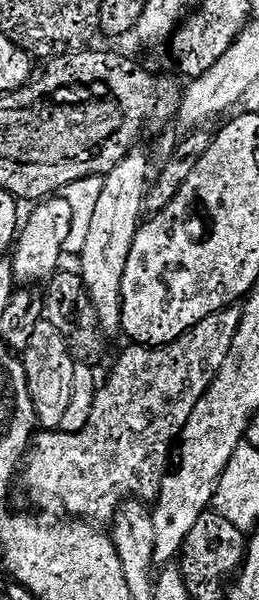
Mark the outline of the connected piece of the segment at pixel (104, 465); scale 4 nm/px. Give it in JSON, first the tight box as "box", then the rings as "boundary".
{"box":[22,320,220,517],"boundary":[[[204,320],[201,324],[191,325],[190,330],[185,331],[184,335],[179,336],[173,344],[164,344],[161,348],[149,348],[147,346],[128,346],[128,349],[116,360],[116,365],[112,368],[112,373],[108,376],[108,381],[96,392],[96,397],[92,400],[92,409],[88,412],[88,421],[81,426],[80,432],[72,432],[67,436],[64,430],[40,430],[35,433],[34,439],[26,453],[26,459],[22,466],[22,476],[24,472],[25,484],[33,488],[36,492],[45,492],[52,500],[61,500],[66,507],[77,517],[87,517],[87,512],[92,512],[96,504],[103,502],[107,496],[112,496],[117,492],[118,497],[124,498],[129,494],[142,494],[138,492],[148,492],[159,485],[162,477],[169,471],[168,451],[177,443],[184,427],[187,426],[187,420],[191,416],[196,403],[204,397],[207,397],[209,388],[214,383],[214,376],[208,373],[208,367],[212,364],[212,355],[216,352],[216,343],[220,340],[220,328],[212,320]]]}

